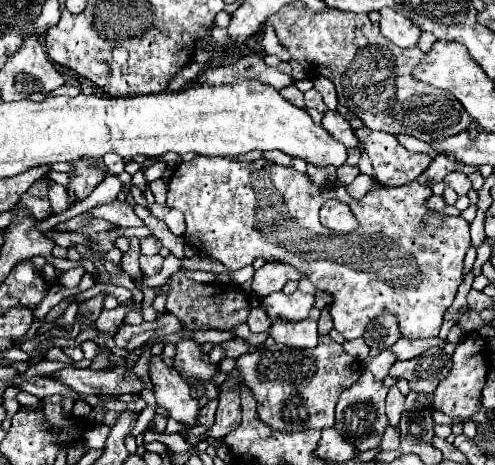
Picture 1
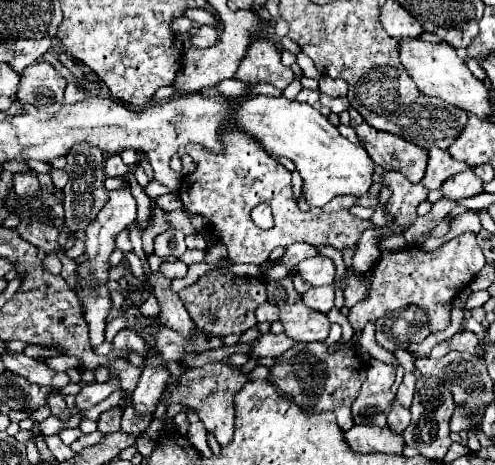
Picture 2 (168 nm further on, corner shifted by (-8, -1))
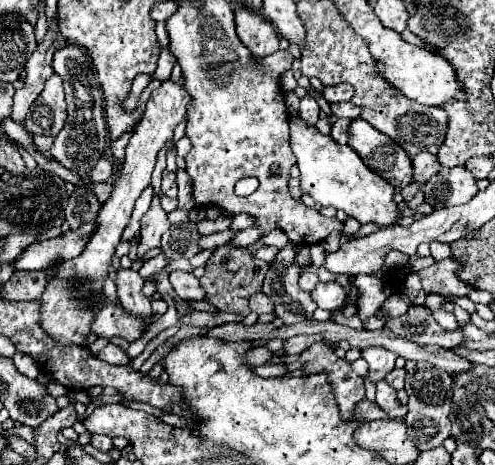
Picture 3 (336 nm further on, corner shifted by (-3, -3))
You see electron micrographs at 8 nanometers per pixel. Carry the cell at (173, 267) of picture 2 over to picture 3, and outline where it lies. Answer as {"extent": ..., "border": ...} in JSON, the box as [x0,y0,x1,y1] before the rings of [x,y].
{"extent":[169,271,203,301],"border":[[[171,271],[169,273],[169,281],[175,289],[175,293],[181,299],[191,299],[191,301],[203,301],[203,287],[199,285],[199,279],[193,273],[185,273],[185,271]]]}

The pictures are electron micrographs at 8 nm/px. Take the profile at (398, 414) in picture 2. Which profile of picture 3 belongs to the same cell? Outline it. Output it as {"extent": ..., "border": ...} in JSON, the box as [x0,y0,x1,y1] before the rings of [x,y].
{"extent":[375,381,407,419],"border":[[[379,381],[375,383],[377,387],[377,405],[391,417],[391,419],[399,419],[399,417],[405,417],[407,413],[407,407],[405,405],[399,405],[397,403],[397,391],[391,389],[385,381]]]}

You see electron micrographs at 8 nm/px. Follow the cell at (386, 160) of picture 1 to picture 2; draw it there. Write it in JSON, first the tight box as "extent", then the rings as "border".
{"extent":[356,123,428,183],"border":[[[366,123],[358,125],[356,133],[362,147],[378,167],[384,171],[398,171],[410,183],[422,181],[428,163],[428,151],[424,147],[418,147],[398,135],[376,131]]]}

